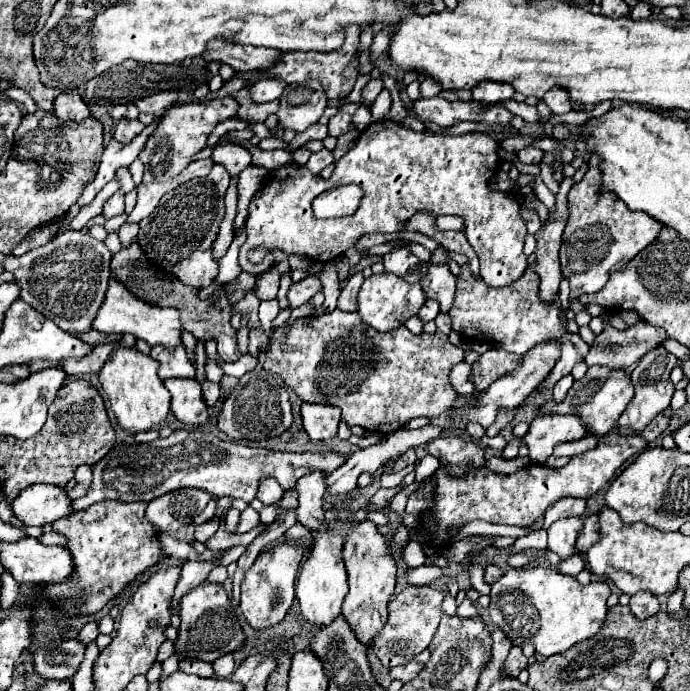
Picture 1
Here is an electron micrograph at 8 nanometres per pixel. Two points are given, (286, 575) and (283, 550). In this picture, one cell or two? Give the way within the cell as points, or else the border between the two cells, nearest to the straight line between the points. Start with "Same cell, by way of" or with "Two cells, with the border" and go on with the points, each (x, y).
Same cell, by way of (278, 563)

